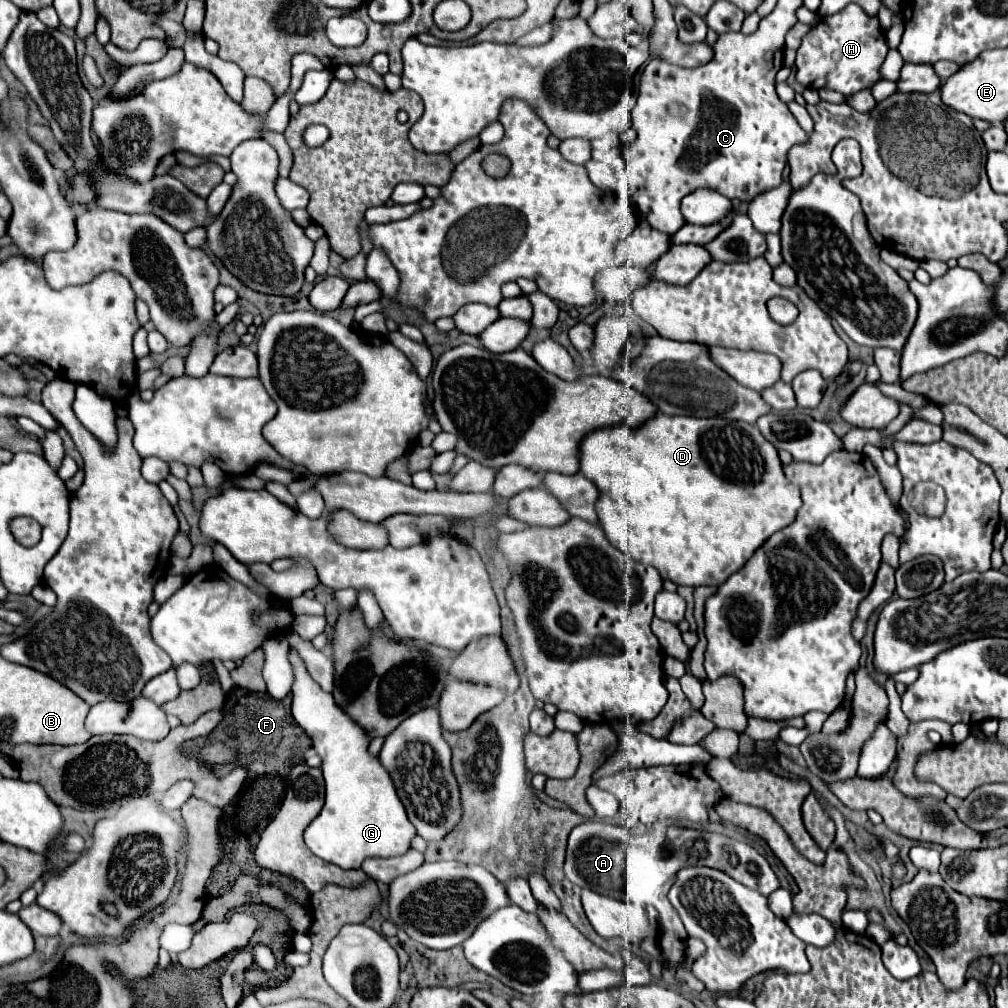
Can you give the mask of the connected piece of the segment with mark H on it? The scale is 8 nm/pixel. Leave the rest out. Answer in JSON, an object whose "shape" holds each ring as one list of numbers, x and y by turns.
{"shape":[[849,4,841,12,821,18,803,36,795,60,795,78,805,88,835,90,849,96,879,80,879,66,887,52,889,48,879,20,867,16,857,4]]}

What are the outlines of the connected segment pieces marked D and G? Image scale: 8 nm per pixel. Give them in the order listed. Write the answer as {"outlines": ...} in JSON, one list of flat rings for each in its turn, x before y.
{"outlines":[[[659,412,659,414,651,416,649,420,645,420,637,428,627,428,623,424,597,428,597,430,591,430,579,444,579,466,581,466,579,472,585,478,589,478,599,490,599,500,595,502,595,510,597,510,599,524,601,524,605,536,607,536,607,540,613,546,617,546,621,552,625,552,627,556,635,558,635,562,657,568,657,572,665,580,671,580,679,586,697,588,697,586,719,586,719,584,723,584,731,574,735,574,749,560,749,556,753,556,753,552,757,548,761,548,761,544,773,532,789,526,795,520,799,508,803,506,799,490,783,474,781,460,779,460,773,444,767,444,767,440,761,436,761,432,757,432,757,426,745,424,745,422,731,422,731,420,725,420,725,418,667,416,667,414]],[[289,648,289,662,295,674,291,686,293,718,307,732,313,748,321,756,325,778,325,806,317,820,307,826,305,844,315,856,341,868,361,868,361,862,369,856,401,856,409,850,409,842,417,832,407,820,389,774,385,774,379,760,367,752,369,738,337,708,333,696,309,676,301,656,293,648]]]}

